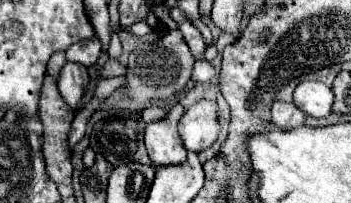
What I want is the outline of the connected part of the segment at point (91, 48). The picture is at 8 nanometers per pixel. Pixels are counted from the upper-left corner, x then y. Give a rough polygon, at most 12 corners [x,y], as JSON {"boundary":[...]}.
{"boundary":[[84,40],[66,50],[66,60],[92,68],[100,58],[100,40]]}

